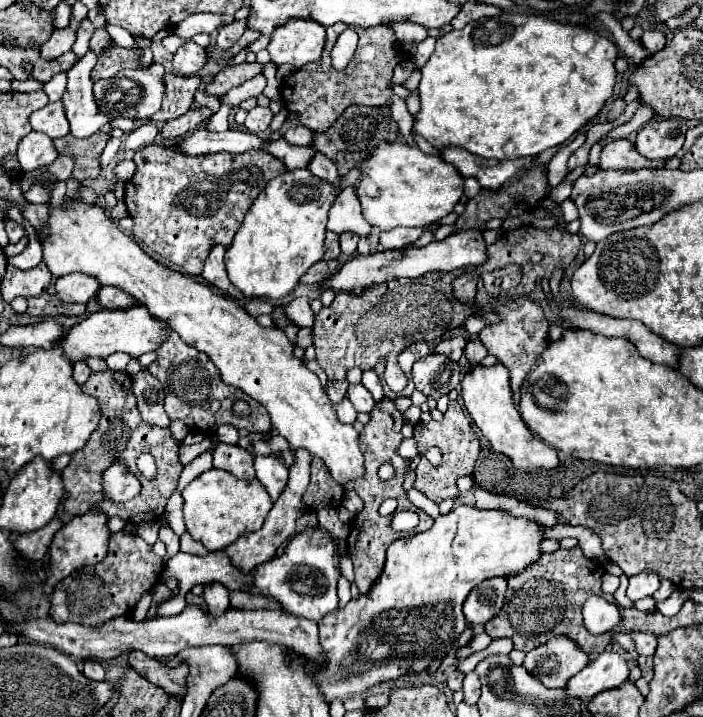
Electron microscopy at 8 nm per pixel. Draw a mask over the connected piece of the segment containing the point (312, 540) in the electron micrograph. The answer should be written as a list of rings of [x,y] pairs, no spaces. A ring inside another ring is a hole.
[[[320,524],[308,526],[288,542],[282,556],[268,560],[266,564],[260,564],[260,568],[254,570],[252,594],[274,598],[290,614],[318,622],[322,620],[324,614],[338,608],[338,594],[336,594],[338,576],[340,576],[340,568],[338,568],[338,552],[336,552],[334,538]],[[298,566],[306,566],[306,568],[298,568]]]

